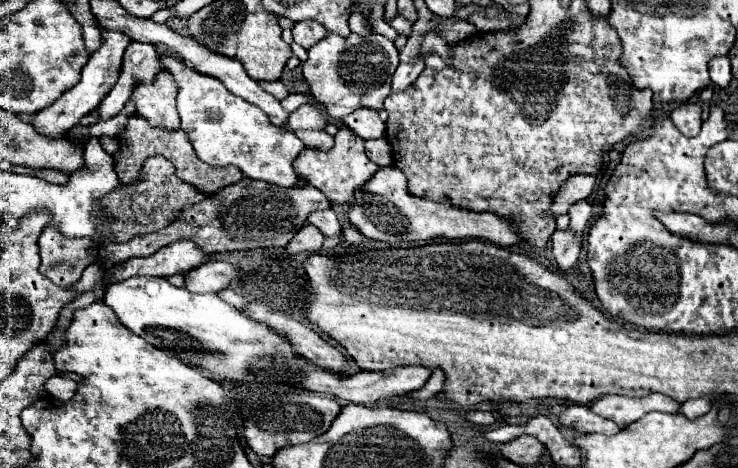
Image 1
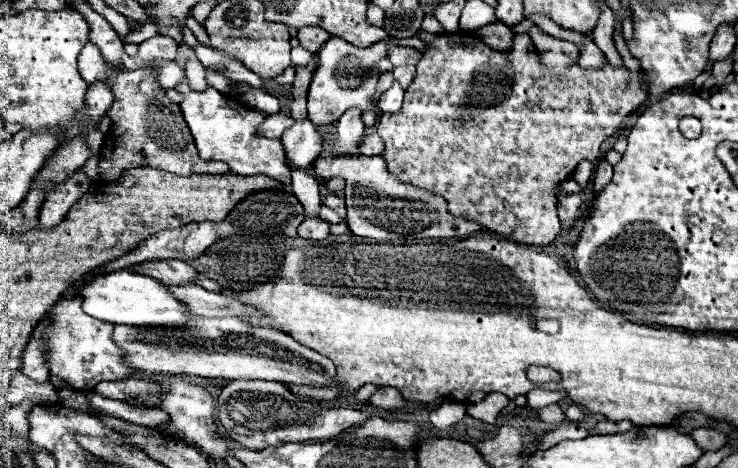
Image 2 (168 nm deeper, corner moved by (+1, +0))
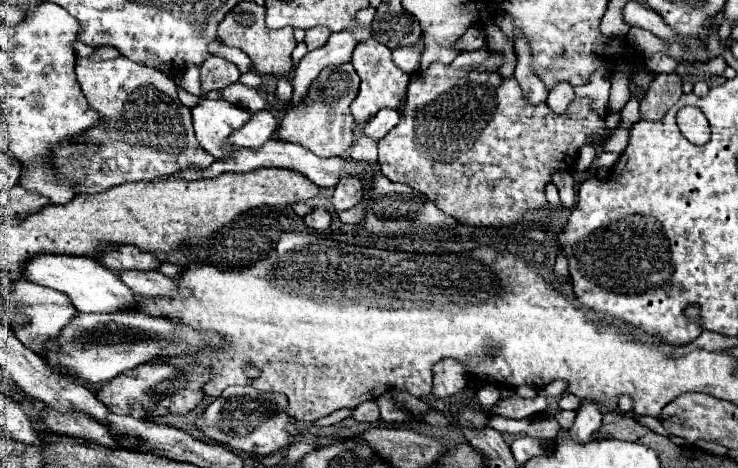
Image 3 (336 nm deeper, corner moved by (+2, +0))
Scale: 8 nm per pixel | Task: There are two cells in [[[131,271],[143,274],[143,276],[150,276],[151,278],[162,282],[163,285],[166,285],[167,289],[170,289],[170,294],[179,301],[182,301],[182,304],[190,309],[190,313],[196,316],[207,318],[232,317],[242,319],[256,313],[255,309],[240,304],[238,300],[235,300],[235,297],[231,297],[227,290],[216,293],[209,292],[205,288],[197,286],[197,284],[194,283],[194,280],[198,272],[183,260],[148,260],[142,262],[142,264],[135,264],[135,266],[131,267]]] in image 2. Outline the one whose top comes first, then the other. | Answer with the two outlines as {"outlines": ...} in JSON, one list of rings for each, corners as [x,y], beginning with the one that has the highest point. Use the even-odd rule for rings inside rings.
{"outlines":[[[[164,259],[148,260],[142,264],[135,264],[131,271],[167,284],[189,284],[194,283],[197,271],[183,260]]],[[[195,283],[167,284],[170,294],[182,301],[190,309],[190,313],[207,318],[247,318],[256,313],[256,310],[240,304],[235,297],[231,297],[227,290],[220,293],[209,292]]]]}

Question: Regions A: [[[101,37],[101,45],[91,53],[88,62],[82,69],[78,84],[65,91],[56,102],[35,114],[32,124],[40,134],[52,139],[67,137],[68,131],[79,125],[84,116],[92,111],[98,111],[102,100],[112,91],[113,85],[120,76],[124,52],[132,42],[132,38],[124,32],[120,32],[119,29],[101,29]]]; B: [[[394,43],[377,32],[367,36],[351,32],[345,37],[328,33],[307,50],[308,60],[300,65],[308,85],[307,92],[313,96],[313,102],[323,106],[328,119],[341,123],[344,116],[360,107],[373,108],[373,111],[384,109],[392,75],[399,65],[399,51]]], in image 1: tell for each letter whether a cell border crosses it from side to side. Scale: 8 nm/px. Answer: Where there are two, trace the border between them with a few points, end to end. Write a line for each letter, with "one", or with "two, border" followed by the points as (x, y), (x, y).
A: one
B: one

